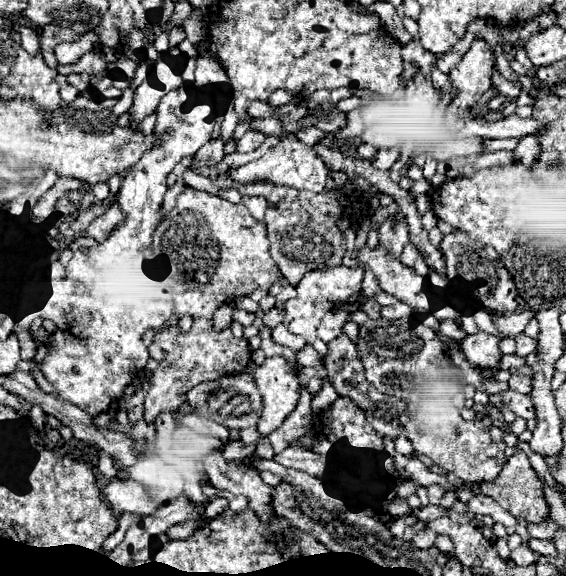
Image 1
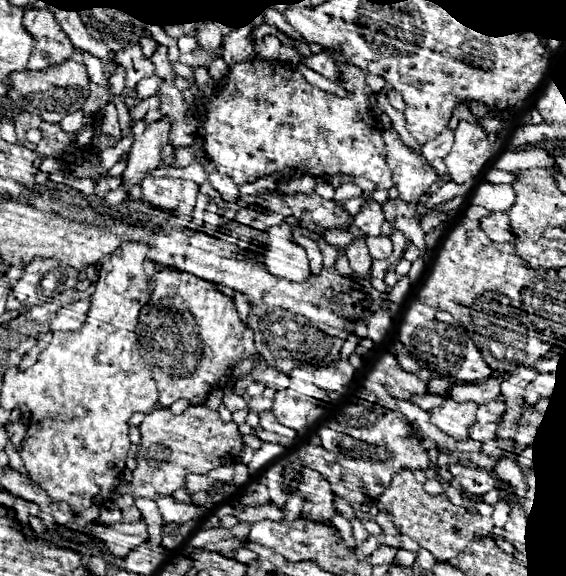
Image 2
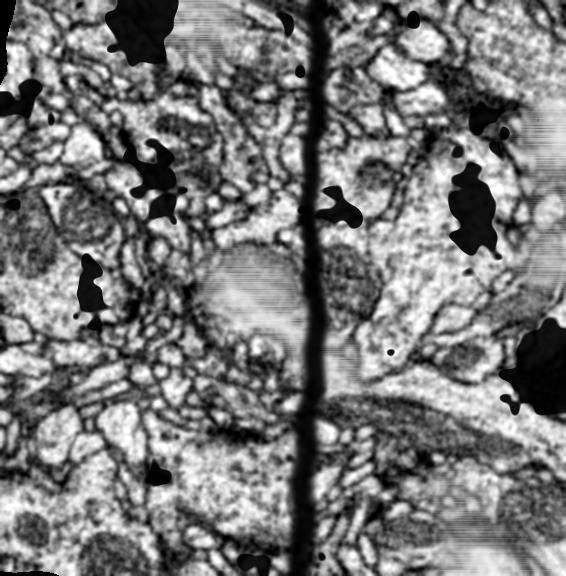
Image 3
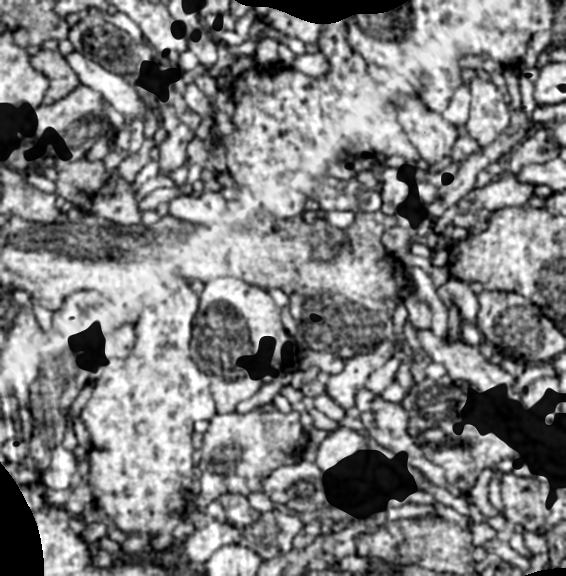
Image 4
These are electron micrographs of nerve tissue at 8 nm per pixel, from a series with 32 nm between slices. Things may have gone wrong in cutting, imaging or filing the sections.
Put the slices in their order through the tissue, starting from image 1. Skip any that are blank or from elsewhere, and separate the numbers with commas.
1, 2, 3, 4

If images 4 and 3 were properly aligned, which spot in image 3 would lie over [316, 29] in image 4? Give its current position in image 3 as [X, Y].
[190, 570]

